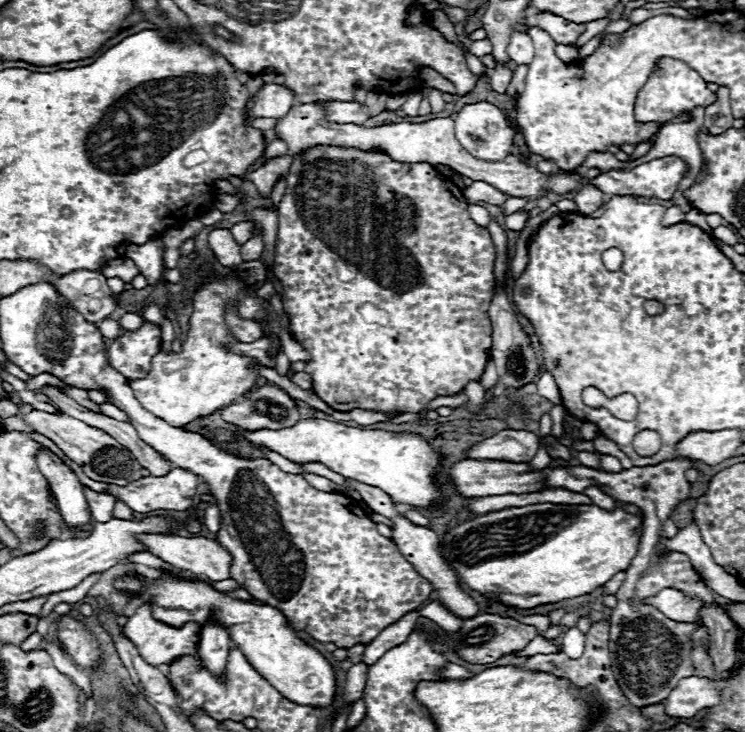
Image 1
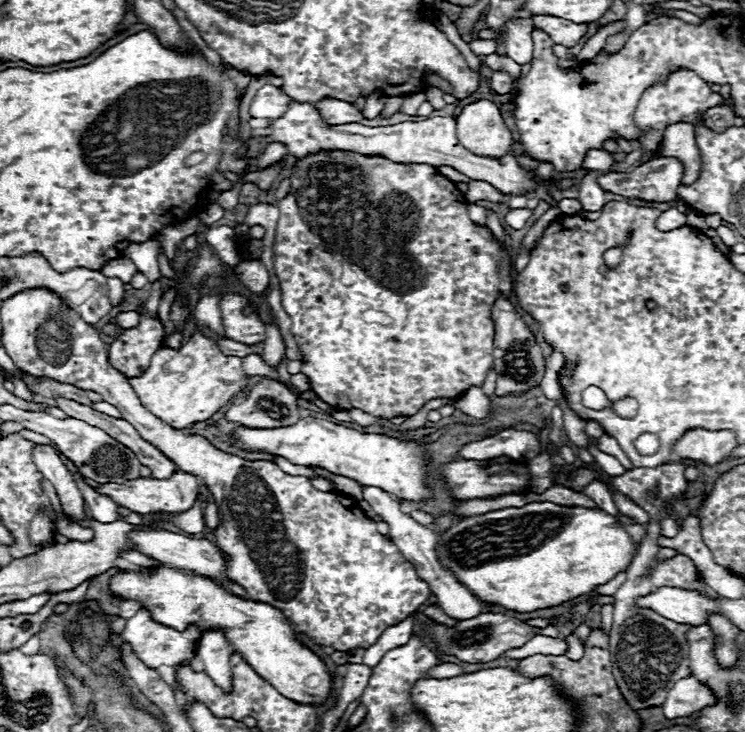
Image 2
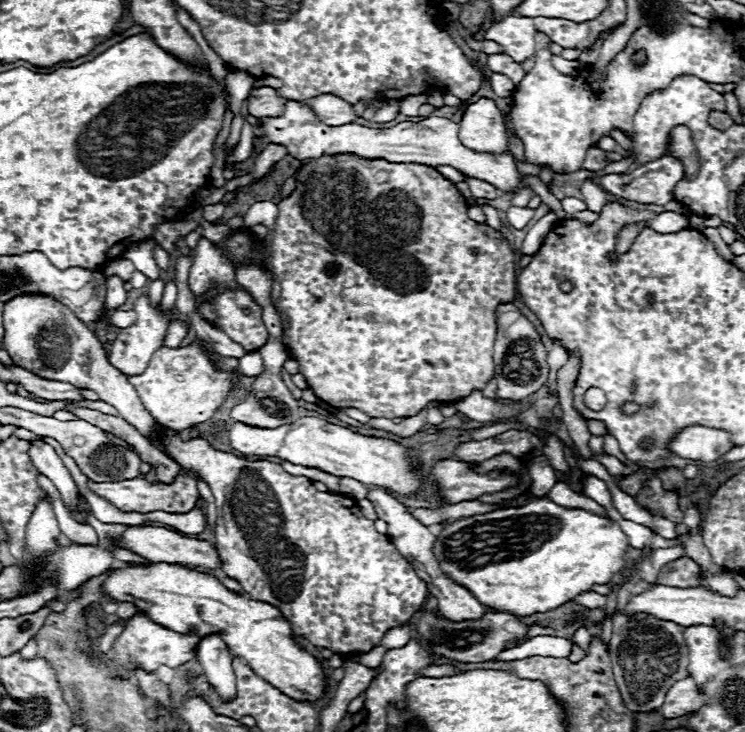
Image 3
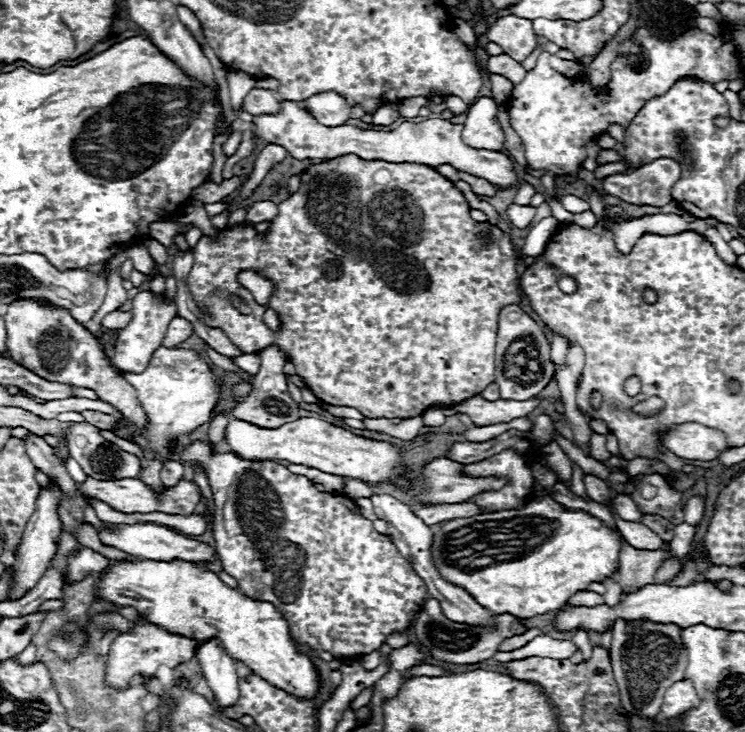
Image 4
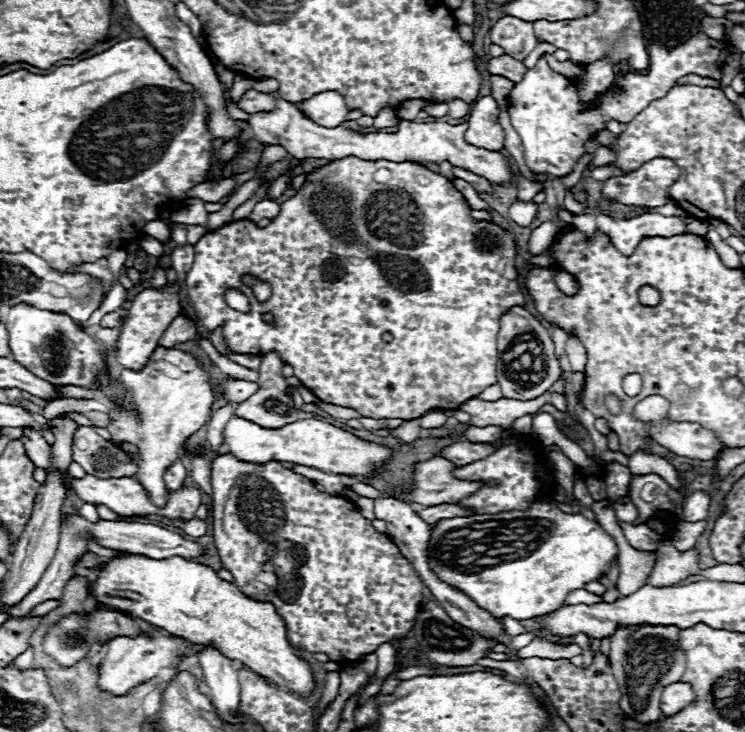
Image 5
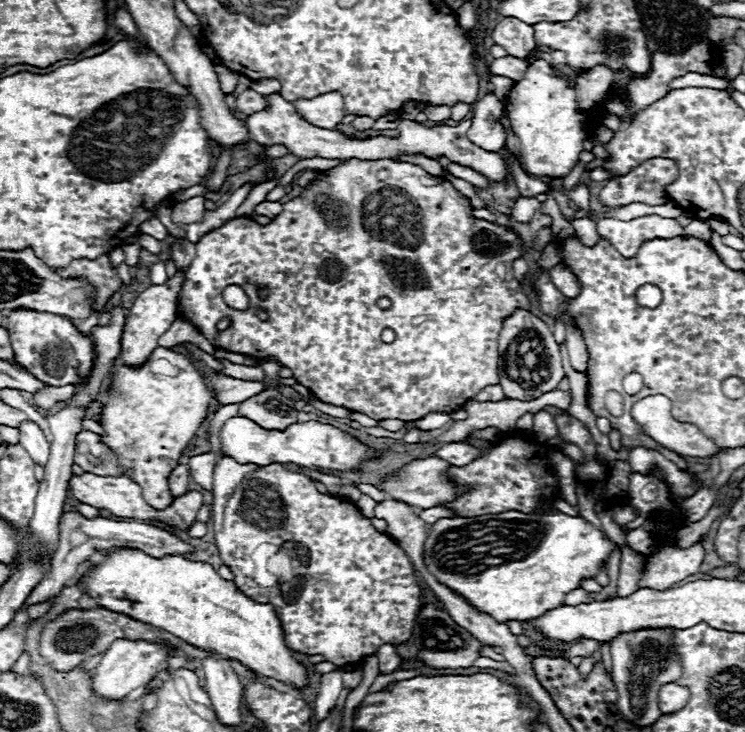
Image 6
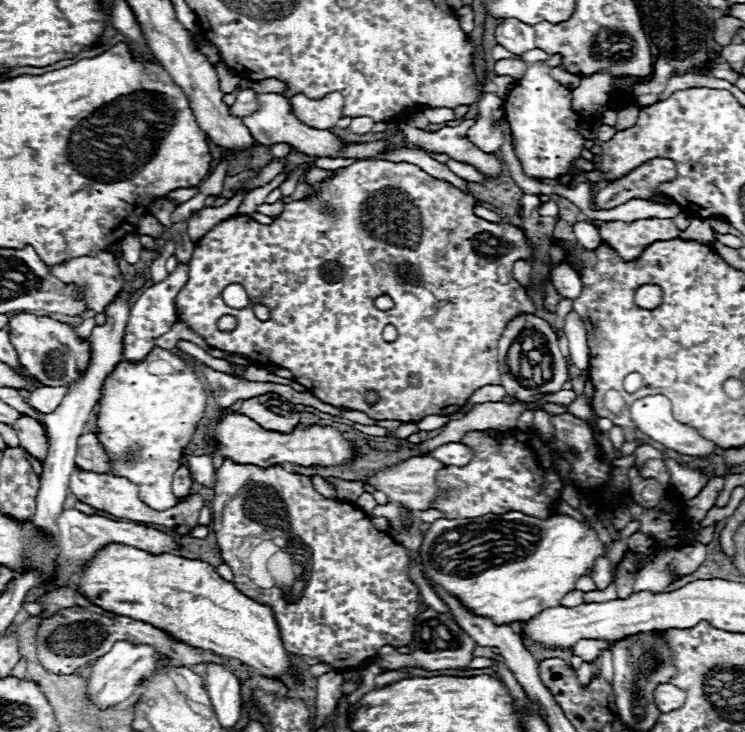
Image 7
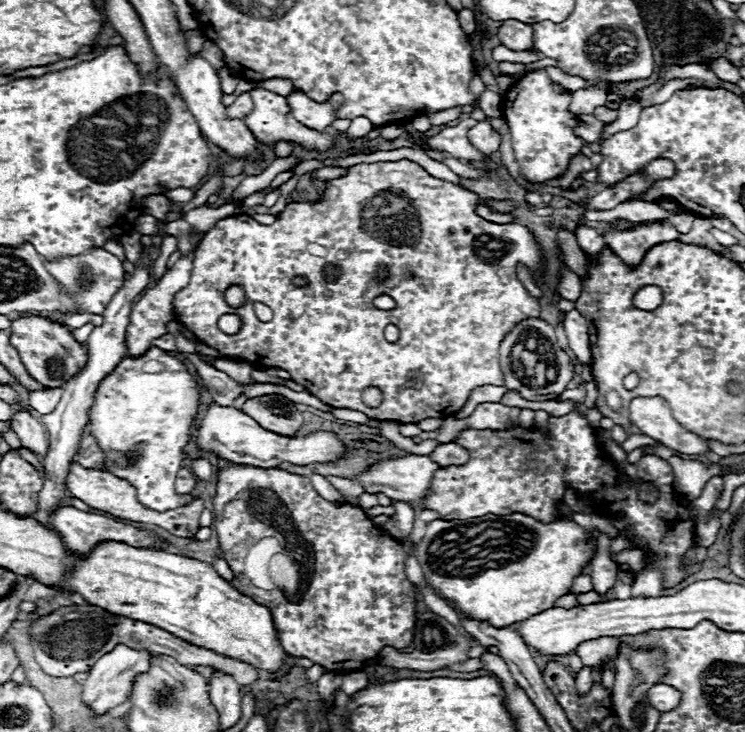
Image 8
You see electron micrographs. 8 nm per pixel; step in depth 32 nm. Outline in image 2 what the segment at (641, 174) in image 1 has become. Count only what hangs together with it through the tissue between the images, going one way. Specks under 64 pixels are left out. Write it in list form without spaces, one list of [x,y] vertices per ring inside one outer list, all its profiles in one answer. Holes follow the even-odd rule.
[[[662,156],[662,158],[654,158],[654,160],[634,168],[632,172],[608,172],[598,178],[598,184],[604,192],[612,192],[616,196],[624,196],[630,200],[670,202],[670,200],[674,200],[674,192],[676,192],[678,182],[682,180],[682,174],[684,174],[684,166],[678,158]]]

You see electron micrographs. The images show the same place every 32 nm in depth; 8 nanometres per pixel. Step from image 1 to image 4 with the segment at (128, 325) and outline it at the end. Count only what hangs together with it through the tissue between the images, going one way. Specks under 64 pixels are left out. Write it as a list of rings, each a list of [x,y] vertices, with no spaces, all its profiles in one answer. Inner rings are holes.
[[[116,310],[116,312],[110,312],[110,314],[102,320],[102,326],[104,326],[104,328],[114,328],[114,330],[118,330],[118,328],[124,328],[130,320],[132,320],[132,312],[120,312],[120,310]]]

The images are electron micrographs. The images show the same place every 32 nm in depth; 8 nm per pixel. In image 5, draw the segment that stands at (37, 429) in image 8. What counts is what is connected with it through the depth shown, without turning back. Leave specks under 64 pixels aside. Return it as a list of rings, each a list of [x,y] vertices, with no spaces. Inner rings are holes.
[[[22,426],[20,442],[24,444],[28,456],[32,458],[32,462],[36,466],[40,466],[40,468],[50,466],[50,444],[44,440],[42,432],[38,432],[36,428],[30,428],[30,426]]]

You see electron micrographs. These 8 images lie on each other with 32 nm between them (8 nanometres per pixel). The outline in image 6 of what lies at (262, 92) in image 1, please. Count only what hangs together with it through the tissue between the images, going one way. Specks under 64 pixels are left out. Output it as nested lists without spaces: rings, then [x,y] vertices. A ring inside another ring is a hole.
[[[250,88],[244,90],[242,94],[238,94],[238,98],[236,98],[236,110],[242,112],[242,114],[246,114],[246,116],[254,114],[256,110],[262,110],[264,106],[268,106],[266,100],[258,92],[254,92]]]

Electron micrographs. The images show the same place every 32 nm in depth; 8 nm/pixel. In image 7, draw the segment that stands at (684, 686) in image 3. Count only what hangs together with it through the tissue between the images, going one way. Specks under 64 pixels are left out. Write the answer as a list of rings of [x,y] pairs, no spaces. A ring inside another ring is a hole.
[[[660,684],[654,690],[654,704],[658,706],[660,712],[668,712],[668,710],[676,710],[684,704],[684,690],[672,686],[672,684]]]

